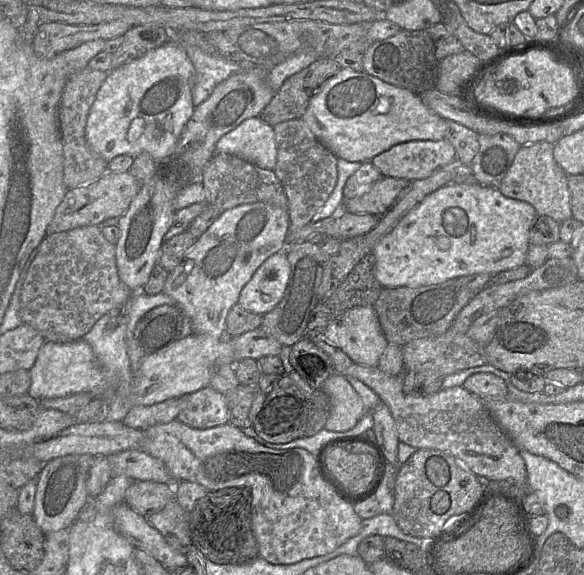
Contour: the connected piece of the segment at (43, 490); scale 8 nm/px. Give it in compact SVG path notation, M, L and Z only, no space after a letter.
M67 455L43 464L37 476L32 516L45 535L68 529L89 500L86 481L92 460L93 455Z

